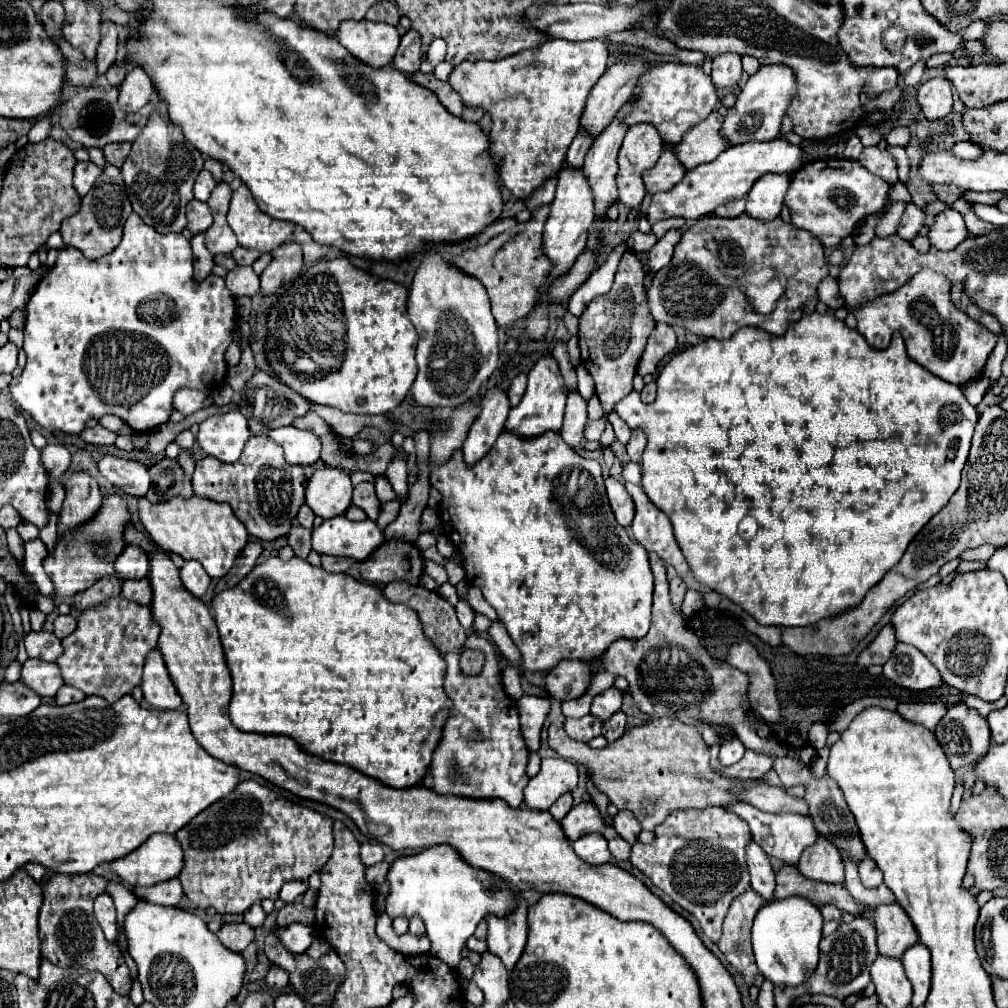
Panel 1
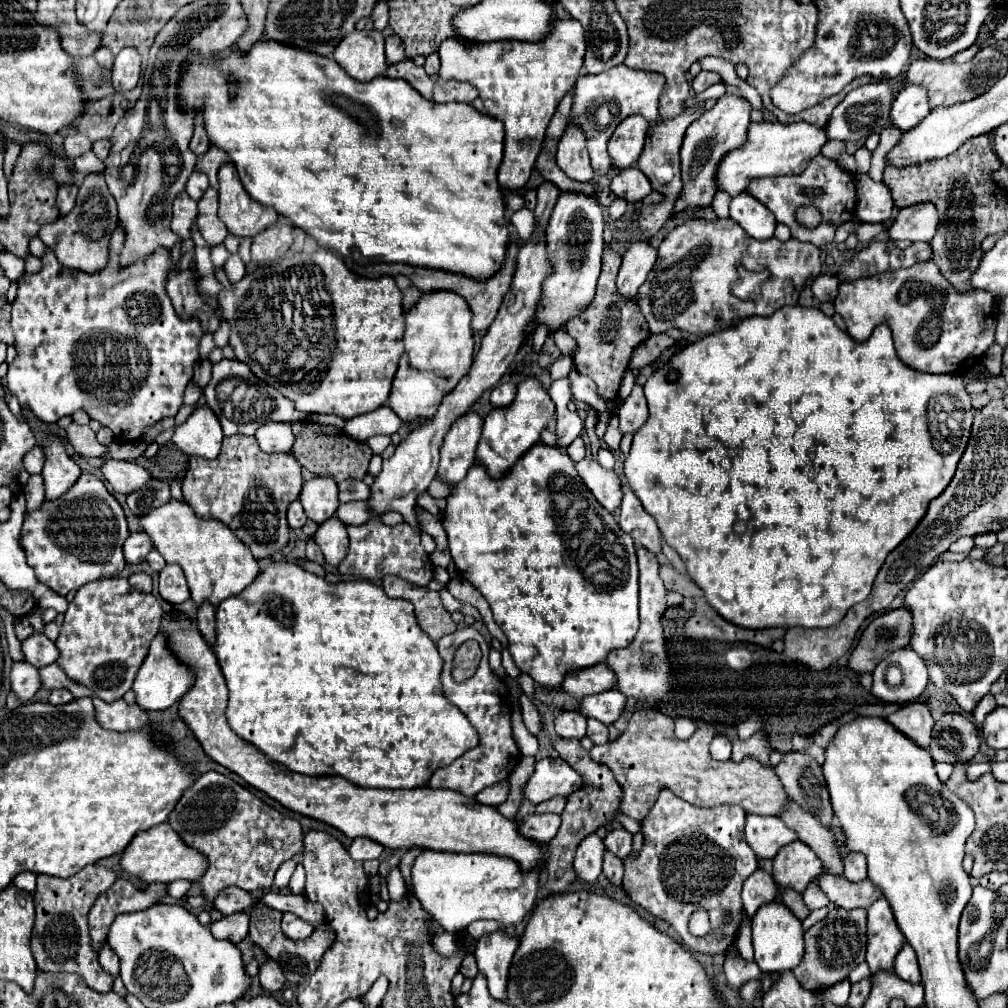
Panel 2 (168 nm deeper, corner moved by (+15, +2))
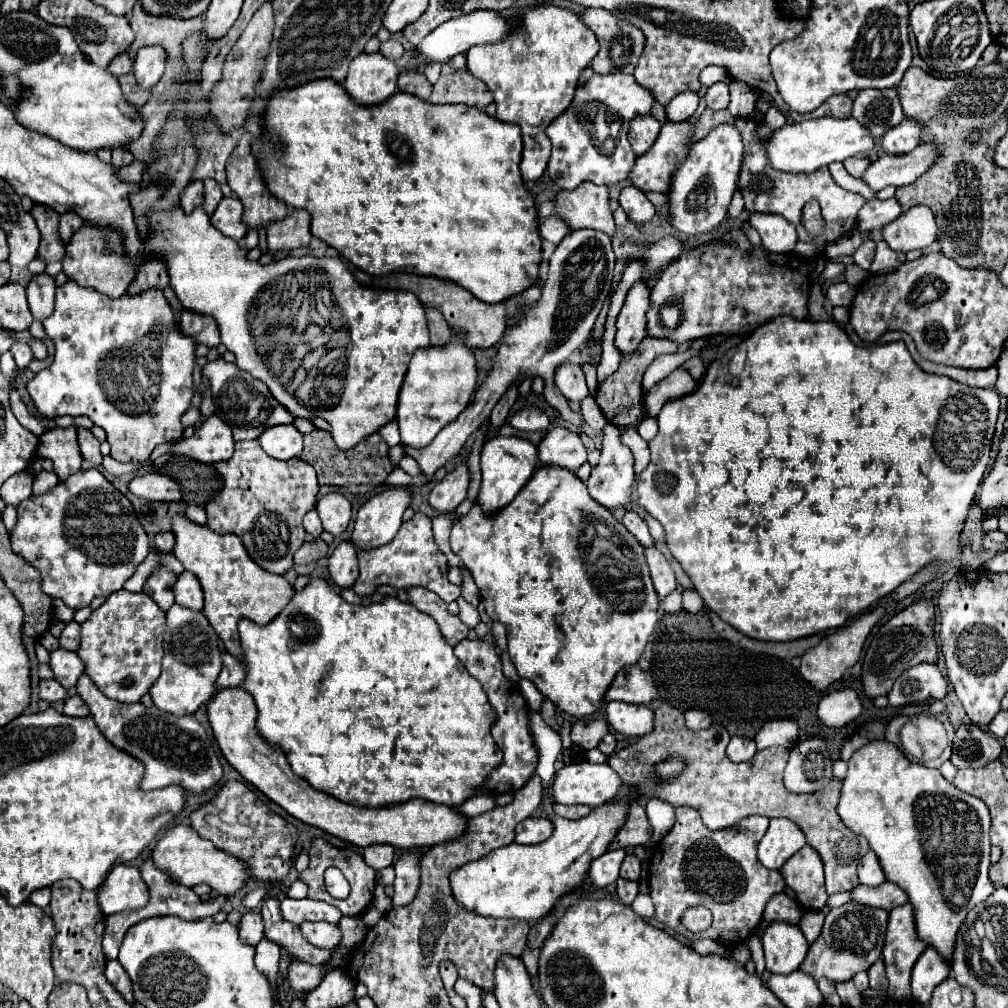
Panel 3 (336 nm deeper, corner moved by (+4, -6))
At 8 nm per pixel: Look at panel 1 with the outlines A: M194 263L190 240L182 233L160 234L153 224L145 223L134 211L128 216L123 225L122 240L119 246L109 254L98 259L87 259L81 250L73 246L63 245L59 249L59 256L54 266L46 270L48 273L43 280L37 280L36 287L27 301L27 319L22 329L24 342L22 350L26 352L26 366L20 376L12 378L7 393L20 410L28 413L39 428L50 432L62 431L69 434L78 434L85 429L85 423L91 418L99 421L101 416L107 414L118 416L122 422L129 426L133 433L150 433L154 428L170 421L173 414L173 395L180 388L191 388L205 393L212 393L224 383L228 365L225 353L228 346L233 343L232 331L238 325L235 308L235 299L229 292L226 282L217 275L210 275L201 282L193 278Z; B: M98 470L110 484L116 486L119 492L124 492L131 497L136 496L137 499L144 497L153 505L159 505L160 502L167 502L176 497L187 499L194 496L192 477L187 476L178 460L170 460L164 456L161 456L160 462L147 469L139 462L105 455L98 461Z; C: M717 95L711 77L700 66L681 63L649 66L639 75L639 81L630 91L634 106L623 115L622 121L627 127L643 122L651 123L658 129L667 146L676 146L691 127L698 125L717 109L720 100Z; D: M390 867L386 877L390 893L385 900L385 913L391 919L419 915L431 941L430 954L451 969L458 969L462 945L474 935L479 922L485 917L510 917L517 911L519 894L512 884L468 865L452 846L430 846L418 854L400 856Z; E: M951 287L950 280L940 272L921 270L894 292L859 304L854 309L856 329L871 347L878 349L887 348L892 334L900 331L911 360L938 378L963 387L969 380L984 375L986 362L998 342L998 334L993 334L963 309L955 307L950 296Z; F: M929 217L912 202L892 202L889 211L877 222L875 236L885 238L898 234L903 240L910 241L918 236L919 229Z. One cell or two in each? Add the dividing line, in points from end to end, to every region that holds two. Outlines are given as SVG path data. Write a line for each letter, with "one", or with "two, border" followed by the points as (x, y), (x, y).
A: one
B: two, border (148, 469), (150, 484), (144, 497)
C: one
D: one
E: one
F: two, border (905, 203), (900, 218), (894, 232)

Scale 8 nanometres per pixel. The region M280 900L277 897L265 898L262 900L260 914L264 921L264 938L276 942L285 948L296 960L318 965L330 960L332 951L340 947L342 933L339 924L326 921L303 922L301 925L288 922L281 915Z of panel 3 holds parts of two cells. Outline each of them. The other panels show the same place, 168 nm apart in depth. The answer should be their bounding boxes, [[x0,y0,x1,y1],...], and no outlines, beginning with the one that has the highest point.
[[260,897,332,965],[300,921,342,951]]

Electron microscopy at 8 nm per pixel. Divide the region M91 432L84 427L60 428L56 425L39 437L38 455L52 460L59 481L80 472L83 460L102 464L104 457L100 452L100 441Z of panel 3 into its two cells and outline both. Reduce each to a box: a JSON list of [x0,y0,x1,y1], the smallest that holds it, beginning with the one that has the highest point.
[[37,425,84,481],[77,427,104,465]]

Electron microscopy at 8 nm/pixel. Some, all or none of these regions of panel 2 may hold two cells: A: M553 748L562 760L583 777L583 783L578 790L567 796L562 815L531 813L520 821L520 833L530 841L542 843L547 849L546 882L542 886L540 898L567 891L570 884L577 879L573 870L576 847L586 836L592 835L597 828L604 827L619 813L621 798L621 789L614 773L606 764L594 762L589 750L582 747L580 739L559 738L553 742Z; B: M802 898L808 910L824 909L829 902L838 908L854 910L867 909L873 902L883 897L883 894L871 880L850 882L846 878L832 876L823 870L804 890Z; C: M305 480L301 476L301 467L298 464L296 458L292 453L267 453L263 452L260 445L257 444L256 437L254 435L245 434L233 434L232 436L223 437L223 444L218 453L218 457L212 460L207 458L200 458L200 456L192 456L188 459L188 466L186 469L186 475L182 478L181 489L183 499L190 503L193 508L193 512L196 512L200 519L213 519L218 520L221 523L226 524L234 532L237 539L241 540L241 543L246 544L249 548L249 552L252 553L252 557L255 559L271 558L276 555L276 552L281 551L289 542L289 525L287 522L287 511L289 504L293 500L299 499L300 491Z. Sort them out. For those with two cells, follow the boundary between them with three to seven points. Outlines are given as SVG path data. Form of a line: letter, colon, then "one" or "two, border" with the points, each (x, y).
A: two, border (561, 815), (560, 825), (546, 846)
B: two, border (813, 880), (822, 891), (830, 901)
C: one

